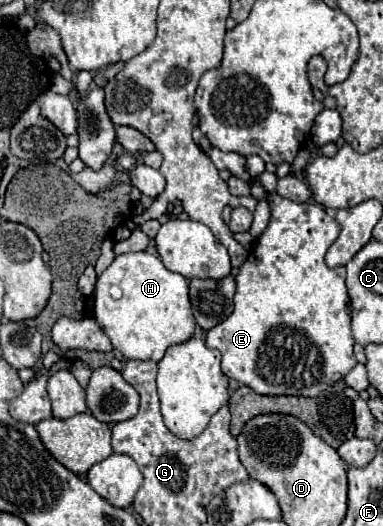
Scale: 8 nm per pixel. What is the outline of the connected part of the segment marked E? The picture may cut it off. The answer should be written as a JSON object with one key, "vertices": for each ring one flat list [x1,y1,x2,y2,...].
{"vertices":[[216,147,204,151,216,169,228,169,234,177,248,183,260,183,266,189,270,205,270,223,264,233,256,239,256,247,250,251,244,265,236,275,234,311,220,325,206,333,206,345,222,353,222,373,232,377,260,395,300,395,318,397,330,385,340,381,358,361,354,357,354,337,350,329,350,297,346,291,346,269,328,269,324,255,328,247,338,239,340,225,328,211,318,203,296,203,276,193,276,175,260,173,252,177,246,171,246,157,238,153,224,153]]}

